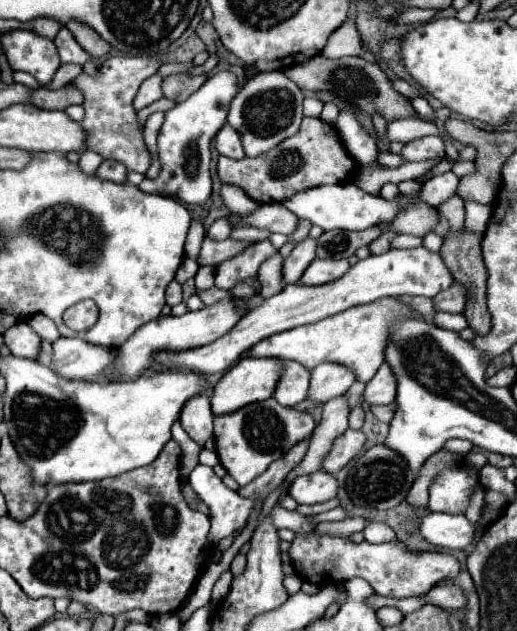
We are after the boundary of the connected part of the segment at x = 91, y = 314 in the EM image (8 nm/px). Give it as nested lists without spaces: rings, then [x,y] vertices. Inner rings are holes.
[[[82,300],[66,310],[66,326],[80,332],[96,324],[96,304],[92,300]]]

